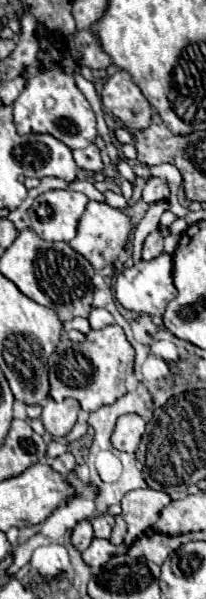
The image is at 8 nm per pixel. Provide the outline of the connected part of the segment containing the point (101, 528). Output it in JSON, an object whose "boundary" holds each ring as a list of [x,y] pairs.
{"boundary":[[[103,513],[99,517],[93,519],[93,529],[95,529],[95,537],[103,537],[103,539],[109,539],[111,531],[113,531],[113,523],[115,523],[115,517],[109,515],[109,513]]]}

